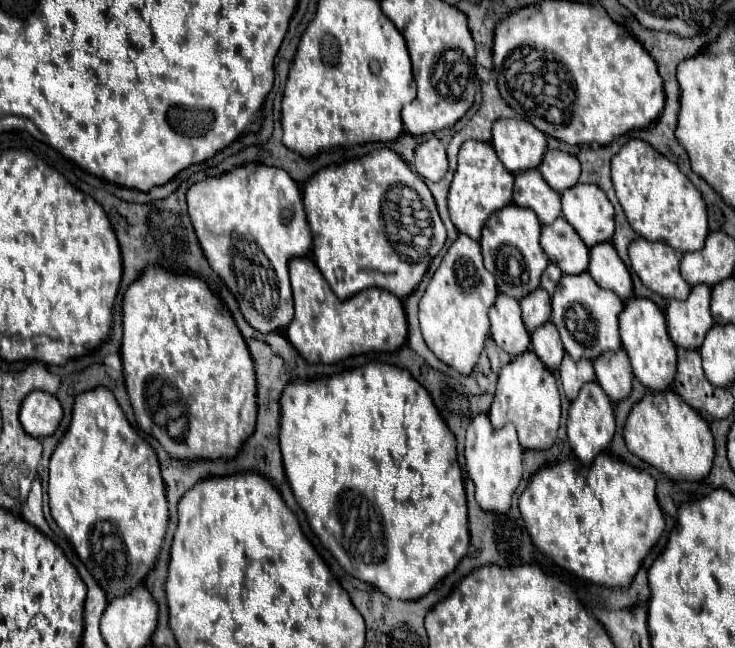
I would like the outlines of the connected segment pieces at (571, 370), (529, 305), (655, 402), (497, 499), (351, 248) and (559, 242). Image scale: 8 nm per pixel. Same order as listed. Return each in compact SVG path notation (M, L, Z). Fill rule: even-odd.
M568 353L564 355L562 359L562 365L560 365L560 381L562 381L562 389L564 393L568 395L568 399L574 399L578 397L578 391L584 383L588 381L594 381L596 375L594 375L594 365L590 359L580 359L580 361L574 361Z
M536 289L534 293L528 293L522 301L522 321L528 331L534 331L542 323L550 319L550 295L544 289Z
M672 389L664 393L650 391L638 403L634 403L624 423L624 439L626 447L636 457L656 467L670 479L702 481L712 469L714 437L710 425L698 411L690 409L690 405L686 405L686 401L682 401L682 397L678 397ZM660 397L664 397L664 413L660 409Z
M478 415L470 421L466 429L466 471L476 487L476 501L484 511L506 513L510 509L510 499L522 477L522 447L516 437L516 429L512 425L504 425L502 429L494 429L488 415Z
M388 147L320 169L304 183L302 197L314 237L314 261L338 299L370 287L408 297L446 241L426 183Z
M564 217L542 227L540 245L550 263L558 265L562 273L578 275L588 269L588 247Z

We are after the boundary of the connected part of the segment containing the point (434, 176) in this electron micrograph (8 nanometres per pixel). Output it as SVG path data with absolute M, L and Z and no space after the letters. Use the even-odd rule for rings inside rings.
M432 137L416 147L414 169L426 181L440 181L448 169L446 149L438 137Z

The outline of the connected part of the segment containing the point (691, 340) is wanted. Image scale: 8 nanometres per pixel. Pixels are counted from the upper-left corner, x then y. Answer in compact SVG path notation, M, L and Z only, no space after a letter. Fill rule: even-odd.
M694 285L686 301L668 301L666 307L668 335L678 347L698 349L714 325L710 315L710 287Z

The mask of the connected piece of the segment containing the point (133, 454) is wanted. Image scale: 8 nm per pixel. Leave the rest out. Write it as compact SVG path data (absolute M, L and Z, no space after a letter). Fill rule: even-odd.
M96 387L76 397L70 427L50 459L48 497L54 521L76 549L80 561L90 569L90 575L102 585L102 589L106 589L110 599L130 593L130 589L144 581L146 573L154 567L168 527L166 487L160 477L156 453L128 423L108 387Z

